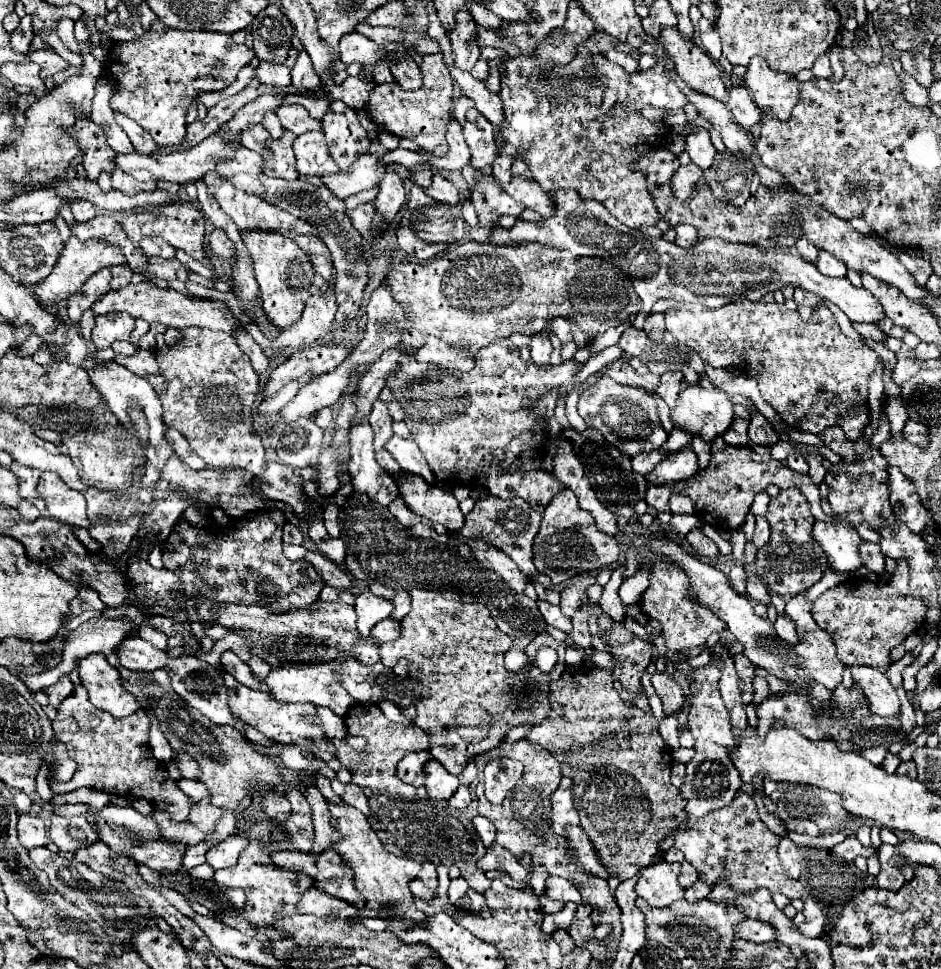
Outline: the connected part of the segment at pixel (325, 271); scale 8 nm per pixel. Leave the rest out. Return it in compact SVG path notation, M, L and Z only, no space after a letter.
M303 234L303 236L297 236L295 242L307 252L307 256L309 256L315 272L321 274L325 280L331 280L331 278L333 278L331 252L329 252L329 248L323 244L323 240L317 238L317 236Z

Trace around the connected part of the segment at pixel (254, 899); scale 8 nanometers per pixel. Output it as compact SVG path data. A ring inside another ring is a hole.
M251 840L251 844L239 854L239 862L235 866L225 868L225 870L217 870L215 876L213 876L213 882L219 888L241 888L245 892L245 906L241 906L241 908L233 908L233 906L219 908L219 910L215 910L215 918L221 920L221 922L227 922L227 920L233 920L233 918L243 918L259 934L265 934L271 940L279 940L281 934L283 934L279 928L273 926L273 922L279 920L279 918L287 918L287 916L295 914L297 902L303 896L303 892L313 888L313 880L309 876L275 868L275 864L271 864L269 852L263 850L257 844L257 840Z

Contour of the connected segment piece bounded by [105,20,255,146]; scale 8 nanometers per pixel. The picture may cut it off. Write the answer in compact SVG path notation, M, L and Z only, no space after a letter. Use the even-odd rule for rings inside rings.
M153 20L151 28L131 42L113 42L105 72L113 84L111 108L133 118L147 130L157 146L181 144L185 136L185 112L199 92L221 90L229 86L237 72L255 58L253 48L235 44L229 34L221 32L181 32Z

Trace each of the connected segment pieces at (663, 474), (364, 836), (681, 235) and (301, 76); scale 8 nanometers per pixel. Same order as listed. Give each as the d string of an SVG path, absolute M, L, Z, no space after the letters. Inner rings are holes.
M685 446L673 454L667 456L661 464L655 466L655 472L651 472L647 478L651 482L675 482L685 480L687 476L693 476L697 472L699 460L691 446Z
M327 800L329 812L331 812L331 820L335 820L337 824L333 826L335 832L341 834L341 840L331 844L331 848L335 848L335 852L339 852L341 862L347 864L347 868L353 872L353 882L355 888L365 896L367 900L367 908L379 910L385 902L411 902L413 894L407 888L407 882L413 880L417 876L417 872L421 870L419 862L413 862L409 858L399 858L389 854L381 840L377 838L377 834L371 830L367 818L363 812L359 812L357 808L349 806L349 804L335 804L331 800Z
M677 224L675 226L675 232L677 232L677 238L675 238L675 244L677 246L687 248L687 246L691 246L697 240L697 232L689 224Z
M305 50L297 52L297 62L291 70L291 80L293 80L293 88L299 92L313 92L313 90L321 88L319 76L315 74L313 64L311 64Z

